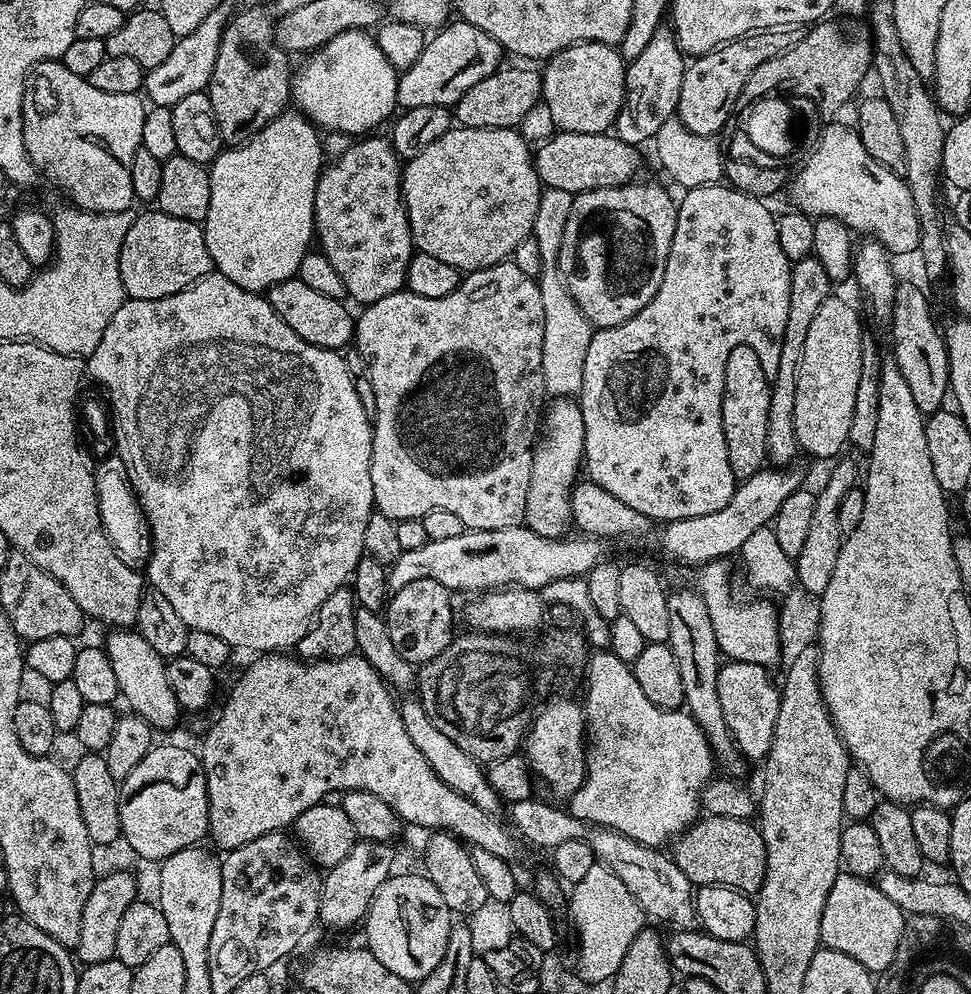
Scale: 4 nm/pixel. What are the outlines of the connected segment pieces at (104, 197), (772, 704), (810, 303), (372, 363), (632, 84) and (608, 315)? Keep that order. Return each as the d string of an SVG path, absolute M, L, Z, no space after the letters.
M44 60L41 64L35 64L28 73L24 82L24 101L22 102L22 114L24 115L24 145L28 151L28 157L37 173L45 176L56 188L61 188L69 196L71 203L77 208L83 208L86 212L126 212L133 207L134 197L132 194L132 183L130 182L130 166L137 150L141 148L142 122L146 104L137 94L105 94L102 90L94 90L90 82L78 74L70 74L66 66L60 60Z
M734 660L725 663L718 674L718 702L722 702L729 737L748 760L763 761L772 749L780 709L780 688L768 672L771 671L763 664Z
M815 254L795 261L791 265L790 306L786 310L786 330L782 334L782 358L774 366L774 383L770 398L768 415L768 460L773 465L787 465L798 454L796 435L794 434L794 394L796 393L796 371L800 369L802 350L806 346L806 334L810 331L810 321L818 314L822 302L833 295L834 282Z
M506 259L501 264L495 264L489 268L480 268L476 272L469 272L461 279L460 284L446 298L422 298L418 294L401 290L390 294L381 300L375 300L373 304L367 305L363 309L361 316L357 315L354 320L354 347L358 349L361 356L364 357L366 364L366 375L368 381L372 383L371 394L374 398L376 414L372 420L372 465L370 466L370 478L372 479L372 498L375 511L386 514L386 518L391 520L419 520L430 510L451 510L453 514L458 514L462 518L465 529L468 530L502 530L515 524L524 524L524 515L526 514L526 494L530 490L530 470L532 469L532 453L536 446L538 433L542 428L542 417L545 415L544 396L546 389L544 386L544 375L542 374L542 338L544 337L544 311L542 310L542 294L540 285L533 277L525 274L515 262Z
M667 31L657 32L654 38L650 38L650 46L638 54L628 65L624 74L624 101L620 107L620 113L616 115L614 134L622 142L633 146L641 146L651 141L662 128L662 124L668 119L676 116L678 106L678 94L682 90L682 78L686 67L685 53L680 51L679 44L676 43L675 35L666 34Z
M635 182L620 183L615 188L595 188L589 192L579 193L573 199L572 213L568 219L568 228L564 231L564 239L566 241L566 252L572 256L576 256L576 268L567 269L566 283L569 292L575 298L577 304L584 309L584 316L587 317L589 324L596 328L609 328L610 326L618 326L622 322L626 322L630 318L634 318L634 314L638 314L638 310L642 310L650 302L650 298L654 298L654 294L658 294L658 286L662 286L662 274L666 274L666 262L670 254L670 242L674 242L674 230L676 229L676 210L677 201L672 200L672 196L660 184L634 184Z

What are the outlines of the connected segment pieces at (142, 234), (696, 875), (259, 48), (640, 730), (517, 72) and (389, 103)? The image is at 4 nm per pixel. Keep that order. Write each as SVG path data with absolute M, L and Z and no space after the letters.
M151 211L137 215L122 242L120 277L124 295L129 300L153 300L178 294L178 290L186 290L214 270L210 250L206 250L203 227L197 221Z
M709 815L707 819L705 824L699 823L687 831L674 855L677 866L685 872L693 886L721 884L745 894L759 893L768 869L764 835L760 833L759 827L734 816Z
M252 4L249 8L242 9L233 20L231 17L225 23L214 70L206 89L210 106L214 106L214 118L218 122L221 141L225 145L235 146L251 140L275 116L285 111L287 104L284 103L290 100L290 89L293 87L294 80L292 68L288 65L288 56L284 50L286 51L285 45L278 39L278 16L276 20L276 12L268 4Z
M639 684L636 685L636 688L640 688L638 692L634 690L634 692L622 694L622 696L618 696L618 694L614 694L614 692L608 694L608 696L594 696L596 702L600 702L600 704L592 704L592 700L590 700L592 742L589 747L585 749L585 760L587 762L585 781L583 786L569 797L568 803L570 803L570 805L568 805L568 811L572 818L579 820L581 823L615 830L615 832L636 841L644 847L660 848L662 847L660 845L666 843L670 838L674 838L678 835L678 837L681 837L697 821L696 816L699 810L702 810L705 790L713 779L714 760L712 754L714 754L714 752L711 741L704 728L697 723L696 719L694 719L689 712L680 708L666 709L658 707L657 704L650 702Z
M524 66L528 68L508 68L497 70L491 76L487 76L482 82L478 82L478 86L470 86L470 90L466 90L466 94L462 94L460 101L454 105L454 120L459 127L462 128L516 128L528 116L531 110L542 96L542 76L539 71L536 72L535 67Z
M367 31L339 33L328 44L313 51L310 58L312 61L308 64L308 73L295 81L294 100L301 104L299 107L321 129L366 134L377 129L374 127L384 119L387 121L397 111L397 69L384 57Z

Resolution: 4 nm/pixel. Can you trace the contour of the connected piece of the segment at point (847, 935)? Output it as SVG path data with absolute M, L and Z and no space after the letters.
M841 874L834 886L830 886L830 894L822 910L820 943L842 954L850 954L850 958L854 958L854 962L862 962L868 972L879 974L894 962L905 919L906 913L890 902L890 898L886 898L871 879Z

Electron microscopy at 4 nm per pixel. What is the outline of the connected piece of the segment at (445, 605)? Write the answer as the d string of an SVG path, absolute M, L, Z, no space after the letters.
M422 578L418 582L410 582L410 586L402 586L402 590L391 593L383 613L384 625L390 630L390 642L394 642L394 650L402 654L406 663L413 666L425 666L432 660L445 655L447 648L453 643L452 600L450 590L430 578Z

